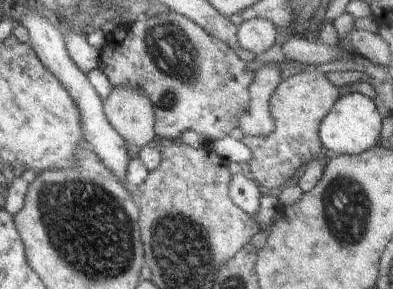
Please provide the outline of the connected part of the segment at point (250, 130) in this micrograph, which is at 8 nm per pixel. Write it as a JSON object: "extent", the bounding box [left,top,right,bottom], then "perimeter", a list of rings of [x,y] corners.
{"extent":[239,65,282,136],"perimeter":[[[282,65],[266,66],[255,71],[249,87],[249,108],[240,116],[239,128],[244,135],[265,136],[274,131],[274,120],[269,107],[270,98],[282,81]]]}

